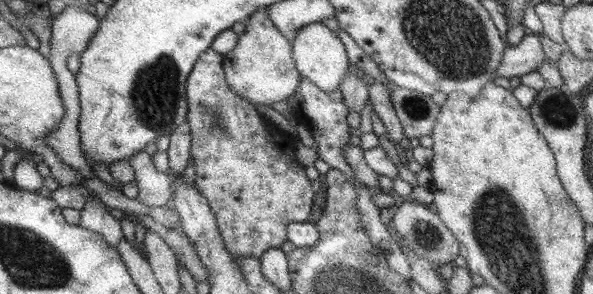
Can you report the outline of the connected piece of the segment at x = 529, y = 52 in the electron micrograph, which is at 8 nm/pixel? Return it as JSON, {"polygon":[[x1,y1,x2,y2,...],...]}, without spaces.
{"polygon":[[528,32,518,45,508,46,496,78,522,78,528,73,536,72,544,61,547,61,547,58,544,55,540,34]]}

